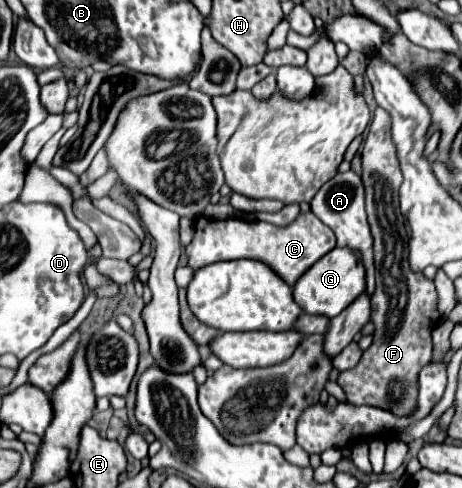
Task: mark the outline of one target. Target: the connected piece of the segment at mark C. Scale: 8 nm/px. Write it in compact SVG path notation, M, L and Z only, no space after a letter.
M312 212L298 214L298 218L288 226L274 226L260 220L244 220L244 218L228 218L228 220L196 220L196 232L192 242L186 246L188 266L198 270L206 264L214 264L218 260L238 260L252 258L268 264L288 286L294 286L296 280L324 254L328 254L336 246L334 232L322 224Z

